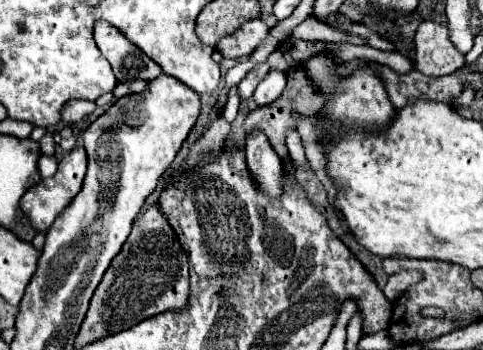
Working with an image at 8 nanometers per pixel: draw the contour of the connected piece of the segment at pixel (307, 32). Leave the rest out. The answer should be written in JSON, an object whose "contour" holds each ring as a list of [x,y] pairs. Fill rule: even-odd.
{"contour":[[[308,16],[302,24],[298,24],[298,26],[292,30],[292,38],[300,38],[300,40],[328,40],[328,42],[343,42],[354,45],[366,44],[362,38],[356,38],[356,36],[350,34],[344,36],[342,32],[332,30],[330,26],[318,22],[314,16]]]}

